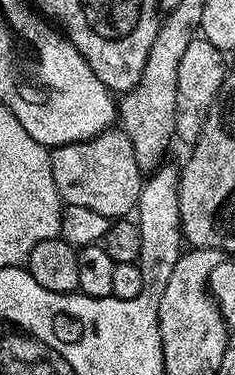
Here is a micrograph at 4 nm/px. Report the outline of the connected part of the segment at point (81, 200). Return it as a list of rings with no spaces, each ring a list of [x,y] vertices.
[[[122,130],[99,132],[94,138],[53,148],[52,173],[56,189],[65,205],[86,206],[109,218],[135,213],[142,173],[134,159],[134,146]]]

